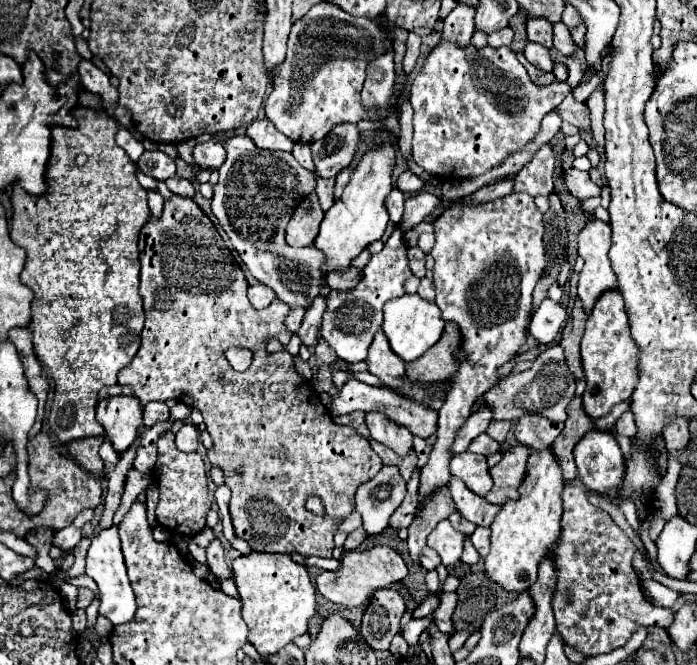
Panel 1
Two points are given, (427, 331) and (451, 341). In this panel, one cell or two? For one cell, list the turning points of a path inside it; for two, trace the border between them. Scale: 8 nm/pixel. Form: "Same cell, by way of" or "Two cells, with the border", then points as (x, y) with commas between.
Two cells, with the border (405, 363), (415, 362), (417, 359), (420, 359), (420, 356), (423, 356), (439, 343), (446, 327), (446, 321)

